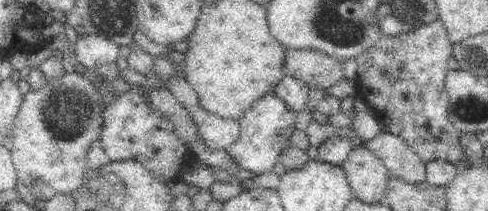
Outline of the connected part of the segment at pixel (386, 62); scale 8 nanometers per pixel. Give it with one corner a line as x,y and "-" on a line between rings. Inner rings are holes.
442,17
421,24
410,30
383,33
380,40
357,54
358,74
356,80
360,88
369,89
363,96
374,109
382,130
402,136
414,148
424,162
442,160
451,162
456,168
466,163
471,155
461,144
462,132
448,121
449,96
445,90
445,76
448,59
453,55
453,44
448,36

